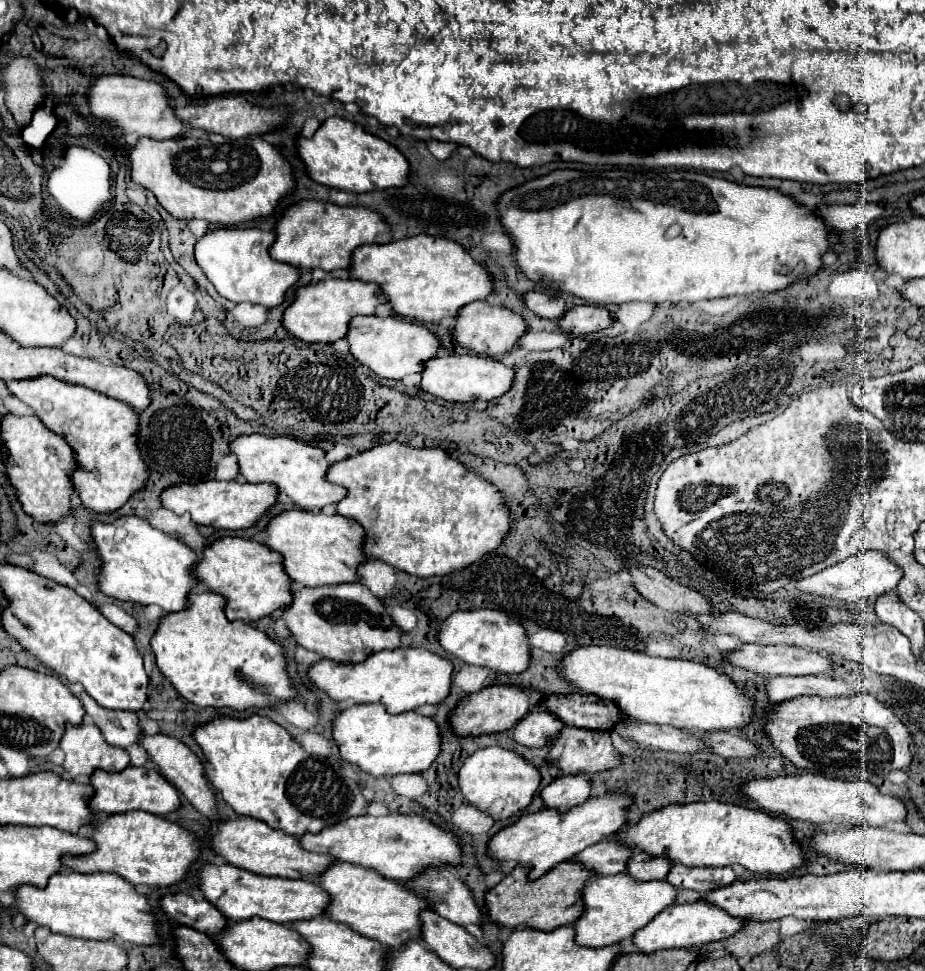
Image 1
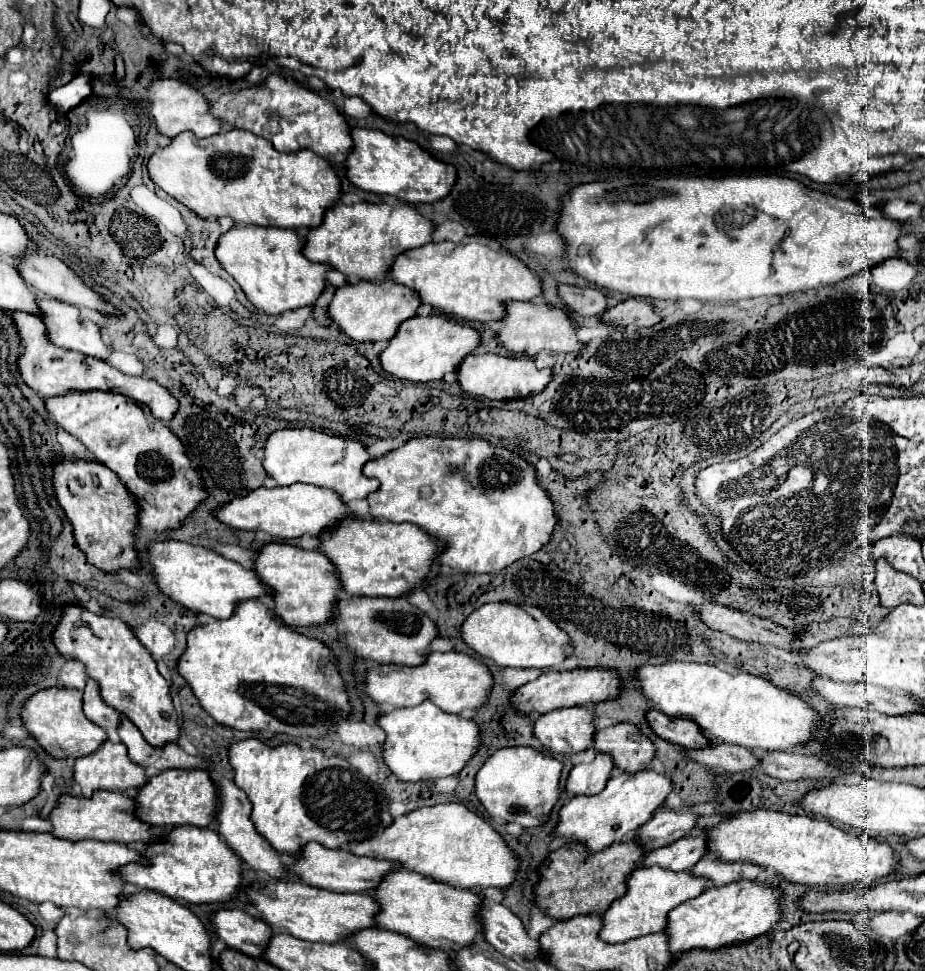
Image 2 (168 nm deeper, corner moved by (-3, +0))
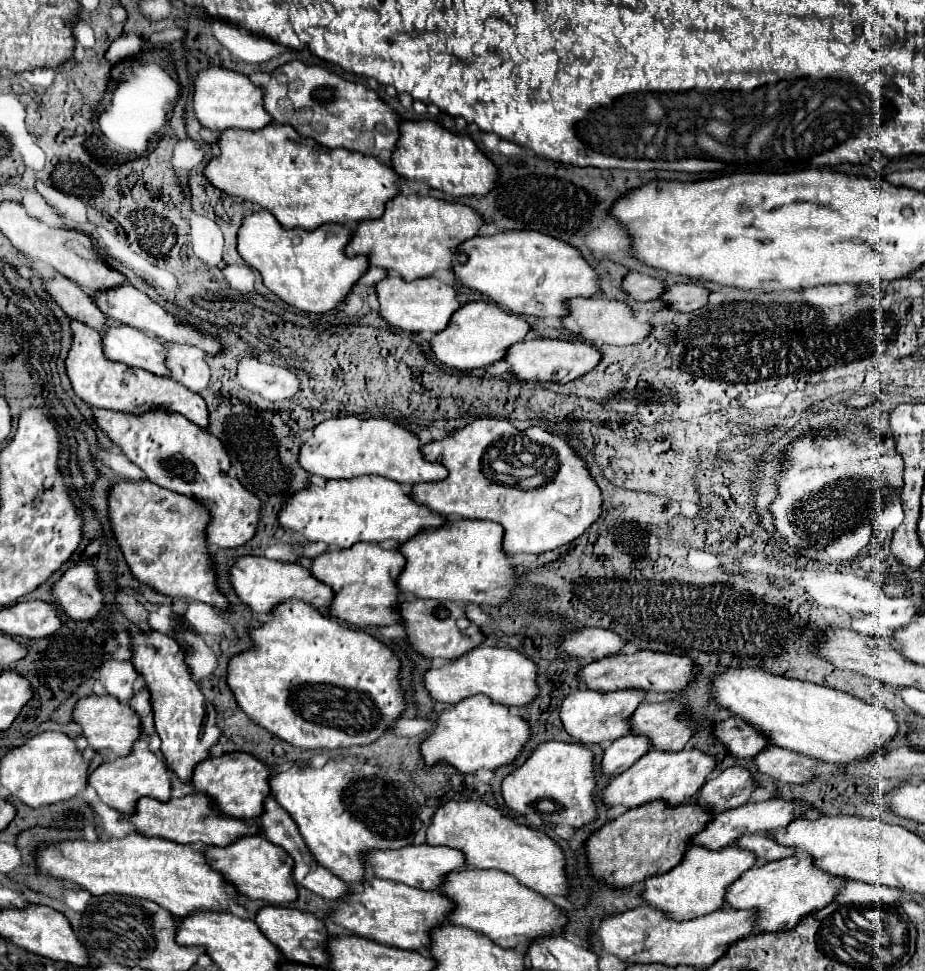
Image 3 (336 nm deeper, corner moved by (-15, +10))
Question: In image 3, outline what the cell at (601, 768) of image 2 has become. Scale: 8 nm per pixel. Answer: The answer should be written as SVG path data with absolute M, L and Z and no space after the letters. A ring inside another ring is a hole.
M627 734L615 740L609 748L605 748L603 756L603 772L605 774L621 774L629 770L647 750L651 748L651 740L643 734Z

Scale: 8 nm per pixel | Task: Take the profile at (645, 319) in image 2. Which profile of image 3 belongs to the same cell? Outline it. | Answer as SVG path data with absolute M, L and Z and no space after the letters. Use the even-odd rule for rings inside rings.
M673 284L663 294L663 300L671 304L671 308L679 312L695 312L709 302L709 290L703 284Z

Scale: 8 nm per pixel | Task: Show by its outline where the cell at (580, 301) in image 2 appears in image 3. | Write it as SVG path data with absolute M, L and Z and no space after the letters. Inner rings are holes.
M631 272L623 280L623 290L633 300L655 300L655 298L661 298L665 288L667 288L665 282L661 282L659 278L653 278L653 276L647 276L647 274L639 274L639 272Z

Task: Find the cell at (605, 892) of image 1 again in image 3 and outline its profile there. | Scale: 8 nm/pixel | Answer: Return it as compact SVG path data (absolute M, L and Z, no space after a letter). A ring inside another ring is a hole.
M729 844L721 850L709 850L703 846L691 846L673 870L657 874L645 880L645 902L657 910L663 910L673 920L691 920L703 914L711 914L725 904L725 892L731 882L735 882L747 868L757 862L753 852Z

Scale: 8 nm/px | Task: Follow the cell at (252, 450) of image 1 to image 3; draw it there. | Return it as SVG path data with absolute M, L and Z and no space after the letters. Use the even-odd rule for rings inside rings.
M339 416L321 422L313 430L313 436L303 444L299 452L299 464L307 472L323 476L327 480L351 480L365 474L377 474L399 484L421 484L447 478L447 468L437 462L425 460L421 446L423 442L413 432L391 420L359 420L355 416Z

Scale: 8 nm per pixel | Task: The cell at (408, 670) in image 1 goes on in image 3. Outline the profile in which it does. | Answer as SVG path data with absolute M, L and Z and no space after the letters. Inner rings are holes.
M479 646L477 650L467 652L465 656L445 664L443 668L431 668L425 674L425 686L433 700L449 704L461 702L463 698L471 698L475 694L485 694L493 702L505 706L527 706L539 694L537 668L527 656L511 648L489 648L489 646Z

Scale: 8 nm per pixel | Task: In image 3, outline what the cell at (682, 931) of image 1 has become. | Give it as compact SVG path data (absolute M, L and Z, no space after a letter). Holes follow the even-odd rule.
M797 854L779 862L757 864L747 870L737 882L727 888L725 906L737 910L759 908L759 932L781 932L795 926L811 910L821 910L823 906L831 904L839 896L845 882L847 878L831 876L815 868L813 858L809 854Z

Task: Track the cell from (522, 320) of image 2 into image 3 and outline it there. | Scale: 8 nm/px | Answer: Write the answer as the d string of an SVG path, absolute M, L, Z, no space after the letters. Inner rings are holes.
M573 298L569 300L569 316L563 318L563 324L571 336L583 338L593 344L613 344L613 346L629 346L643 342L653 326L649 322L641 322L635 318L635 312L627 302L607 300L607 298Z

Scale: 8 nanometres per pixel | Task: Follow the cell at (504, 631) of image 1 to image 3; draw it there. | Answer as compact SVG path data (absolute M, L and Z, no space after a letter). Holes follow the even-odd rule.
M585 628L575 632L569 632L561 638L561 652L563 654L575 654L583 658L585 662L595 662L613 654L623 652L627 646L625 638L619 638L613 630L601 630L601 628Z

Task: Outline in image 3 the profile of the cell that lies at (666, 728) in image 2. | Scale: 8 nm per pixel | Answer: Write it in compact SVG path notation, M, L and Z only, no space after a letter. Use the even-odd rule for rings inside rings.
M731 716L715 726L715 738L737 758L755 758L769 746L765 734L739 716Z

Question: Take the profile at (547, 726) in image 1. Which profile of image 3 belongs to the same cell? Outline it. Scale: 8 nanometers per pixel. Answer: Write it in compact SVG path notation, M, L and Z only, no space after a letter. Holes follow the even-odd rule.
M579 688L569 694L561 704L561 722L569 736L581 744L601 744L617 740L631 732L629 718L635 708L645 700L645 690L617 690L617 692L595 692L589 688Z

